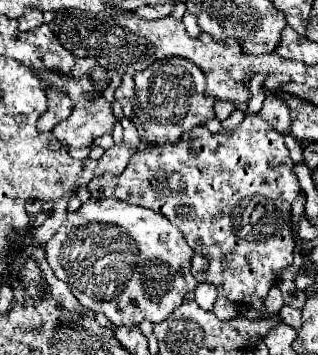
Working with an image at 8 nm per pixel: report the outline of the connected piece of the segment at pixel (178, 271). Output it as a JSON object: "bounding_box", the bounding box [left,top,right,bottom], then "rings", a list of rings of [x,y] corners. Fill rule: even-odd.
{"bounding_box":[46,199,198,327],"rings":[[[88,199],[76,213],[68,213],[68,219],[46,243],[46,255],[54,275],[70,287],[80,305],[94,313],[104,313],[116,327],[136,327],[144,319],[150,323],[164,321],[198,285],[190,271],[194,251],[190,251],[182,231],[162,213],[118,199]]]}

